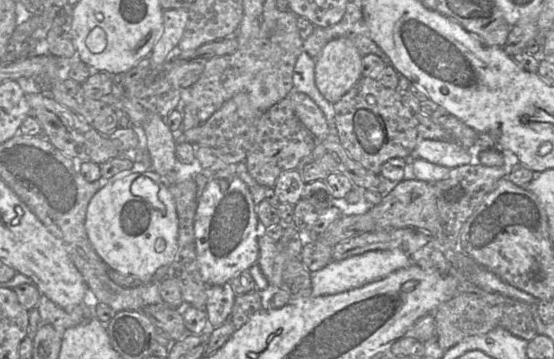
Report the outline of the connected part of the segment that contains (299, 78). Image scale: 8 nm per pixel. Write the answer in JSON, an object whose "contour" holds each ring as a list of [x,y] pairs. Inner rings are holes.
{"contour":[[[305,51],[299,55],[293,72],[294,90],[306,94],[318,105],[326,117],[330,136],[337,138],[335,110],[333,104],[324,98],[315,84],[315,64],[316,59]]]}

